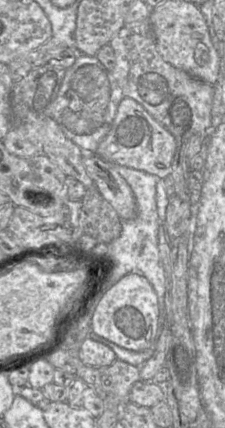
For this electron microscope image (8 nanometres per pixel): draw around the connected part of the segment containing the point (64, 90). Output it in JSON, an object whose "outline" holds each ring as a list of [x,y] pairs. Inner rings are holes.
{"outline":[[[80,53],[74,64],[67,68],[59,88],[57,97],[52,105],[52,117],[61,130],[72,142],[84,152],[95,154],[100,141],[108,134],[117,113],[117,108],[125,96],[111,72],[96,58]]]}

